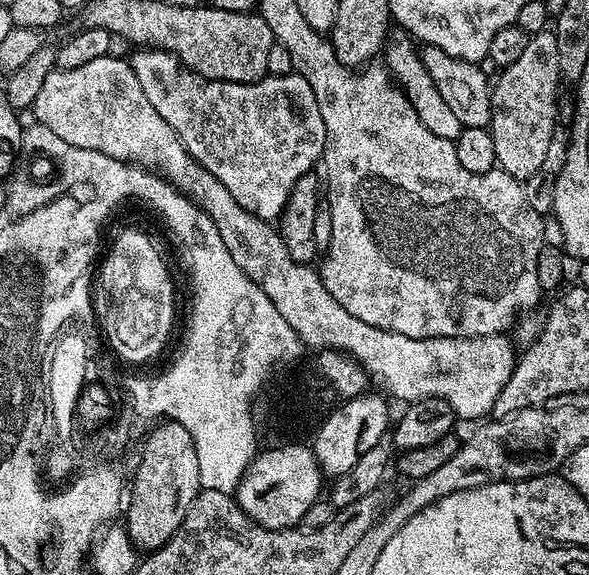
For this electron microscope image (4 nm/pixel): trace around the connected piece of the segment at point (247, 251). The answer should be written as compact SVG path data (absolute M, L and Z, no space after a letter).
M111 53L104 57L96 57L96 61L88 61L77 69L57 69L44 77L44 86L40 94L36 96L32 108L32 114L38 118L39 128L45 129L49 134L60 137L62 143L76 145L80 149L92 149L100 153L108 153L110 159L119 159L126 163L136 163L139 167L153 169L162 178L170 180L186 198L191 199L196 205L202 207L208 217L212 217L212 223L224 240L224 246L228 253L232 253L232 261L244 269L244 273L264 293L268 293L268 301L276 305L280 317L292 325L292 329L298 334L299 340L310 347L325 349L327 351L341 351L350 356L357 363L366 368L366 374L383 387L381 390L387 396L395 395L403 399L403 404L419 403L421 399L443 399L453 409L455 416L462 419L478 419L482 421L493 412L496 405L496 397L500 397L500 389L508 385L508 377L512 377L516 353L514 355L515 340L509 339L509 334L481 335L480 337L432 337L431 339L417 339L416 337L404 337L404 333L392 333L388 329L376 329L360 317L352 317L328 289L324 289L324 281L321 274L311 264L292 261L288 249L282 240L282 232L273 222L256 217L212 177L192 156L188 149L176 137L172 125L156 113L156 108L148 102L140 81L136 81L136 73L131 69L125 58L117 59L117 54Z

